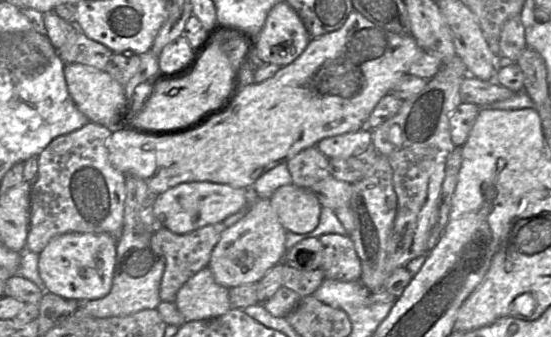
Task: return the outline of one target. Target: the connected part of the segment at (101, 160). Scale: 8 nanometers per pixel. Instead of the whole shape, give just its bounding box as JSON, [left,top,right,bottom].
[26,122,126,254]

